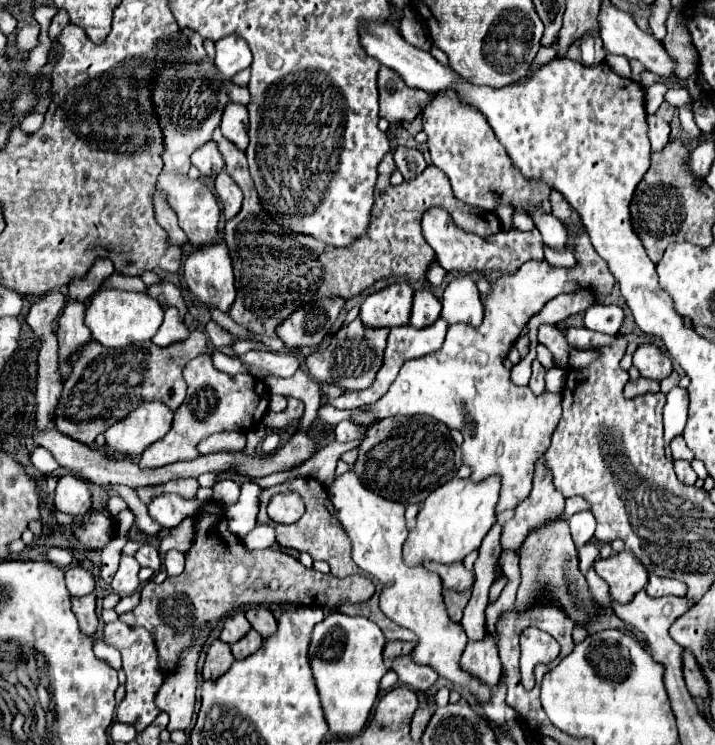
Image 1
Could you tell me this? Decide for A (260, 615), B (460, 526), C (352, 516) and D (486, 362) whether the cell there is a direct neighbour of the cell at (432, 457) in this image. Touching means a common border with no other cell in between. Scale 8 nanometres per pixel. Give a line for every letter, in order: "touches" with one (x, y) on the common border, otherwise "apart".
A: apart
B: touches (436, 487)
C: touches (374, 491)
D: touches (412, 414)

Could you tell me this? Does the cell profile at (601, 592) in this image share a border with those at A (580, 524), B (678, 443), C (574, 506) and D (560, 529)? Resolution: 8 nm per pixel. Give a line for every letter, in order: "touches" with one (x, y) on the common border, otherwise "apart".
A: apart
B: apart
C: apart
D: touches (591, 596)

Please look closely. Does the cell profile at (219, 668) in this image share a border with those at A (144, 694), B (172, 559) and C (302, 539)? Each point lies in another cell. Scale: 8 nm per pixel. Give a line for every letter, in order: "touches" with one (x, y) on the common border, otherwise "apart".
A: apart
B: apart
C: apart

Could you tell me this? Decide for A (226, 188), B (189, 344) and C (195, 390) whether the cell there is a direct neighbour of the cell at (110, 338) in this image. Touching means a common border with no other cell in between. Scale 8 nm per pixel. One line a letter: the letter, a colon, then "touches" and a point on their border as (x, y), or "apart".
A: apart
B: touches (119, 348)
C: apart

